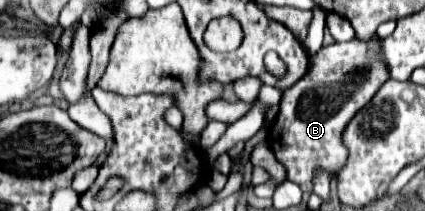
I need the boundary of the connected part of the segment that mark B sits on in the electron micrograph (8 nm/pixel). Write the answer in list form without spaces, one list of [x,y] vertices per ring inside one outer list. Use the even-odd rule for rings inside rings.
[[[373,36],[365,46],[355,38],[345,44],[325,46],[311,56],[313,70],[285,90],[279,114],[267,130],[267,144],[285,166],[287,180],[295,182],[307,194],[313,192],[317,170],[325,170],[335,176],[345,166],[349,152],[343,144],[343,132],[349,120],[369,104],[387,80],[385,66],[377,66],[377,54],[369,50],[373,42],[377,42],[377,36]]]

